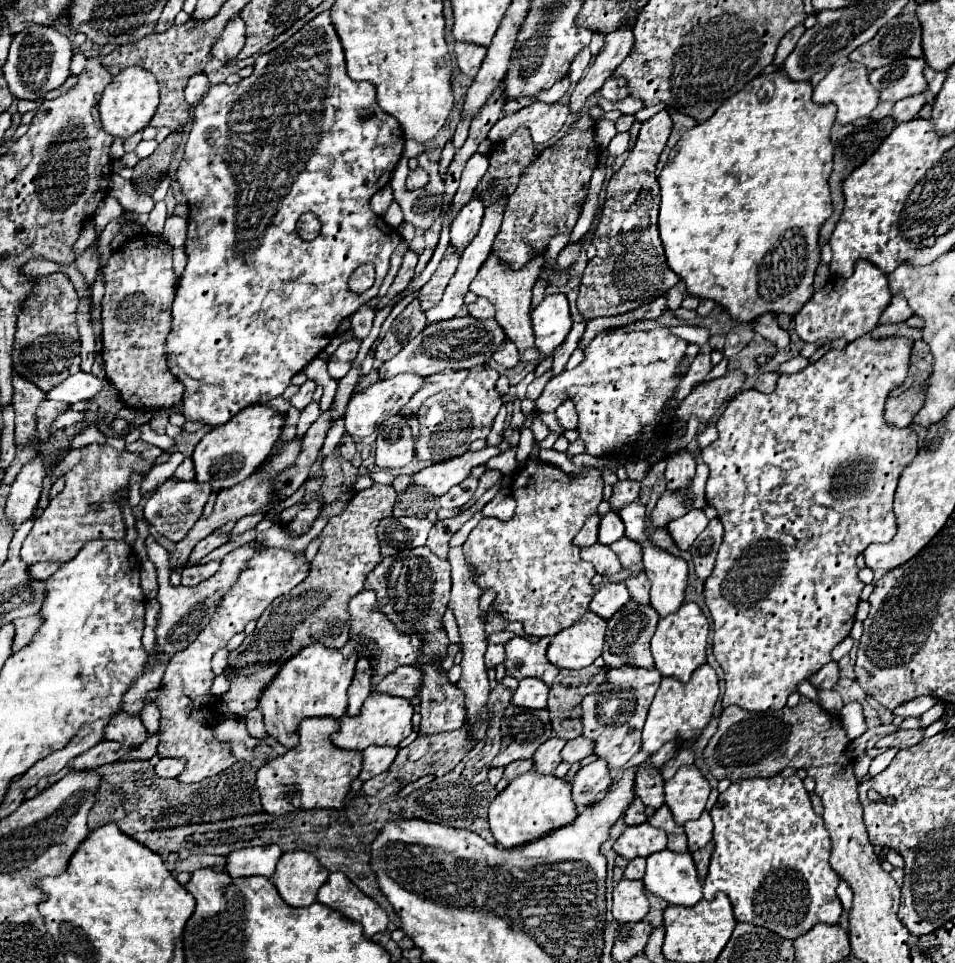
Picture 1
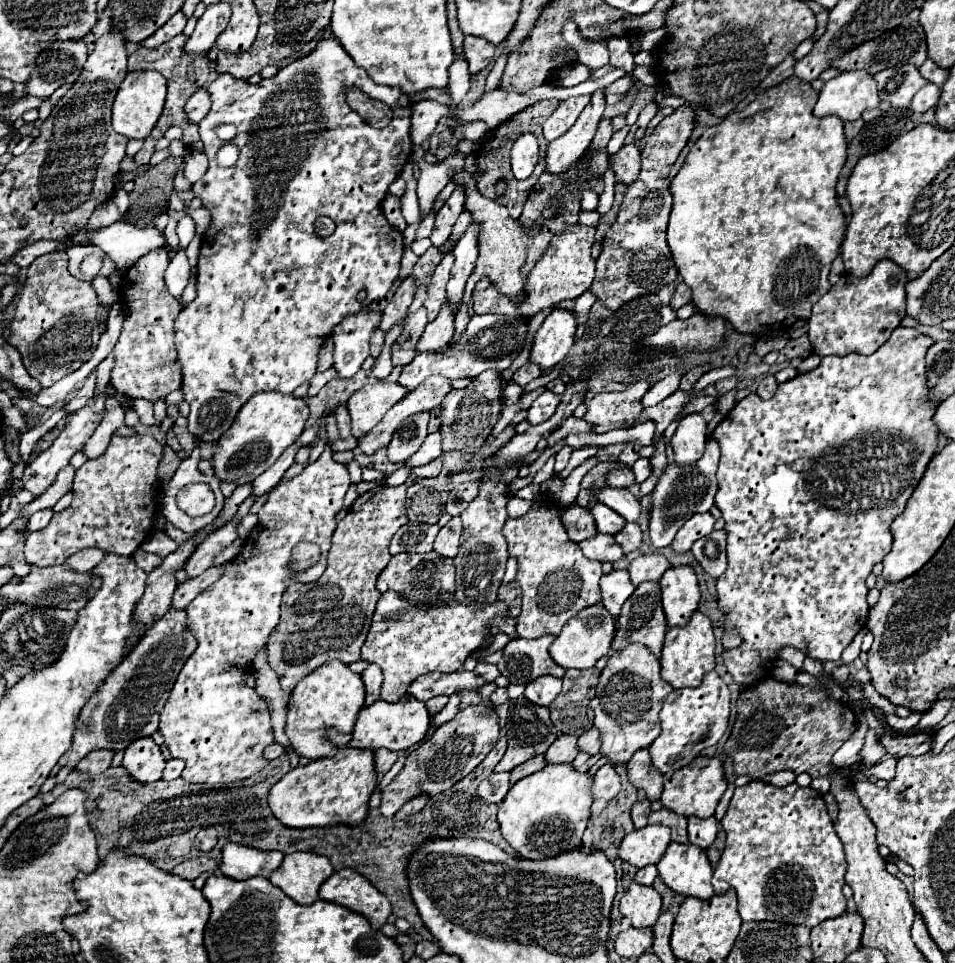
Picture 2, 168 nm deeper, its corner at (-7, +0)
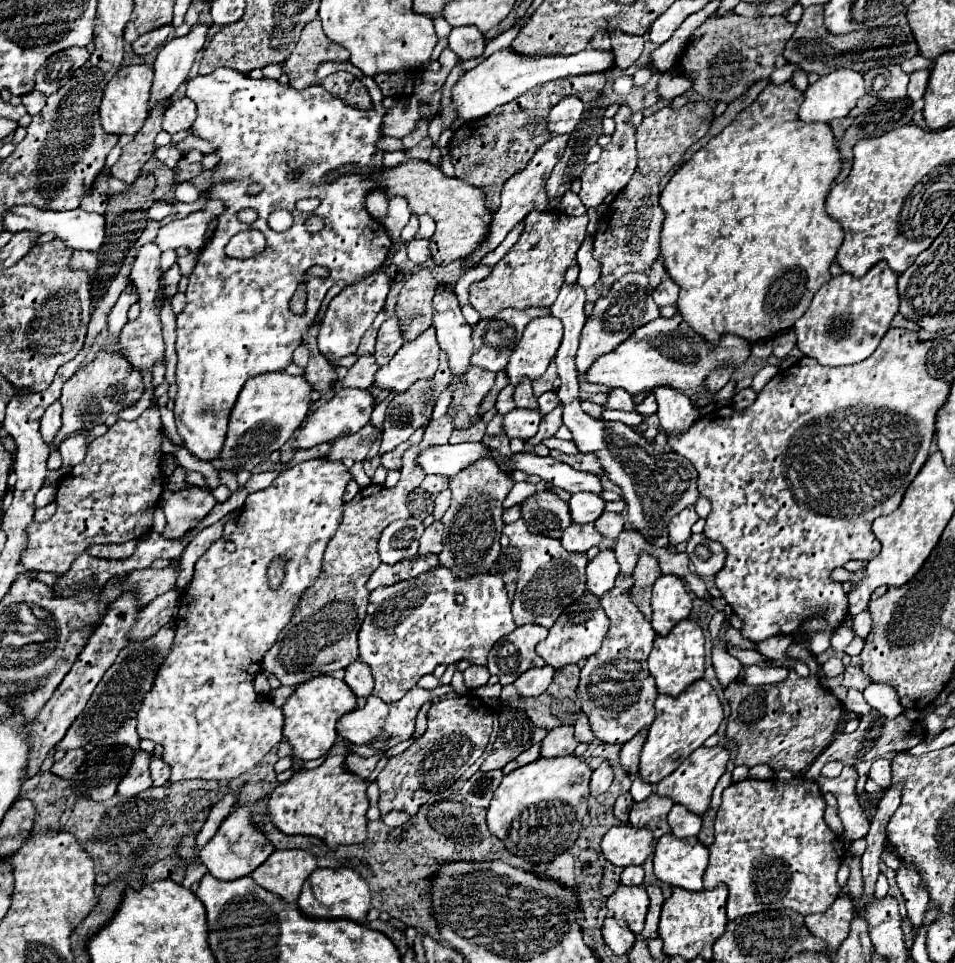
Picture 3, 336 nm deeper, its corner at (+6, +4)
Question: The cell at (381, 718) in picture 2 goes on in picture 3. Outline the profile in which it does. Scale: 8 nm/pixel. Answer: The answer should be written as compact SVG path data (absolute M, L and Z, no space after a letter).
M450 684L439 686L431 691L415 686L405 694L405 698L401 698L399 702L391 702L391 704L379 700L377 696L369 696L367 704L363 708L355 708L353 712L347 712L345 716L339 718L337 734L343 740L347 740L349 744L353 744L353 746L371 746L375 740L381 740L381 744L385 744L383 750L391 748L391 746L395 746L395 744L399 744L399 742L403 742L403 740L413 736L413 732L415 732L415 716L417 716L419 708L425 702L435 700L435 698L439 698L451 691L453 691L453 688Z

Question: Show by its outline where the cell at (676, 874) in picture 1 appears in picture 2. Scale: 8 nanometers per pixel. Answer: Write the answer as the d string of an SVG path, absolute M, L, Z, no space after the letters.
M672 842L658 862L660 878L668 888L682 896L694 896L708 900L714 896L710 878L712 866L706 856L706 850L694 844L676 844Z

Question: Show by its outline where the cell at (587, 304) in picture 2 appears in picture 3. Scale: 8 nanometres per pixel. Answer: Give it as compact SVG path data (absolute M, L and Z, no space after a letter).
M587 236L577 252L577 262L581 268L577 286L581 286L581 288L591 288L599 280L599 262L595 262L595 258L591 254L591 244L593 244L593 238Z

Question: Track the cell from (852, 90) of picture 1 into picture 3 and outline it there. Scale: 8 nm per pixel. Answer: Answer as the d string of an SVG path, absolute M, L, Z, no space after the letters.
M835 70L821 76L805 90L805 100L799 108L803 122L831 122L843 118L855 108L855 102L865 94L863 76L855 70Z

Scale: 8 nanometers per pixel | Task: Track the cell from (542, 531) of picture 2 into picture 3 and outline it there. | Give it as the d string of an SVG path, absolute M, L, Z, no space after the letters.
M523 518L513 524L503 526L503 534L511 540L511 546L519 548L521 562L519 562L519 578L517 578L517 592L513 600L513 620L517 626L523 624L539 624L551 628L557 616L571 606L579 596L585 594L585 566L587 556L579 552L567 552L559 540L533 534L527 530Z

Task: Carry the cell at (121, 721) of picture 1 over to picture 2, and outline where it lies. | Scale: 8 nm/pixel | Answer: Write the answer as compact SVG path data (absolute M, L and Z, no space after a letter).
M140 738L128 746L124 752L122 766L128 770L130 778L140 784L150 784L162 778L166 760L152 738Z

